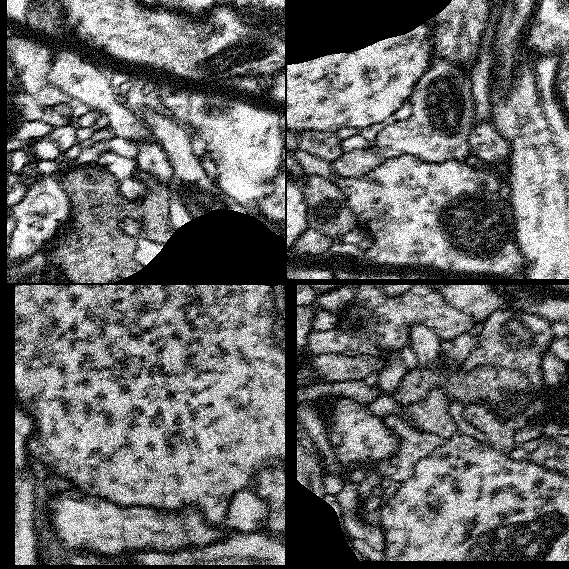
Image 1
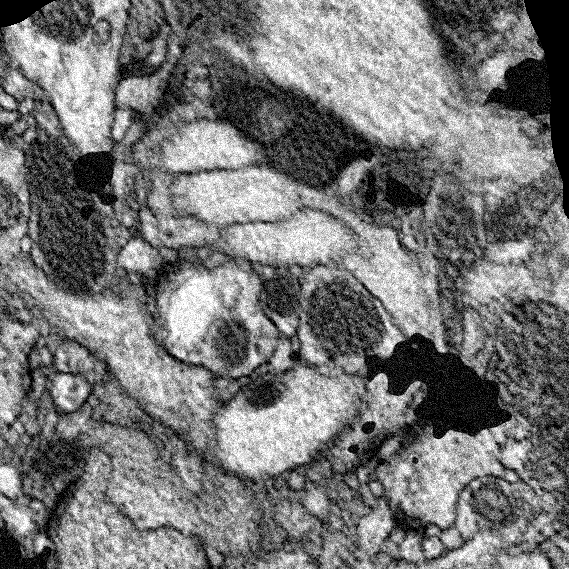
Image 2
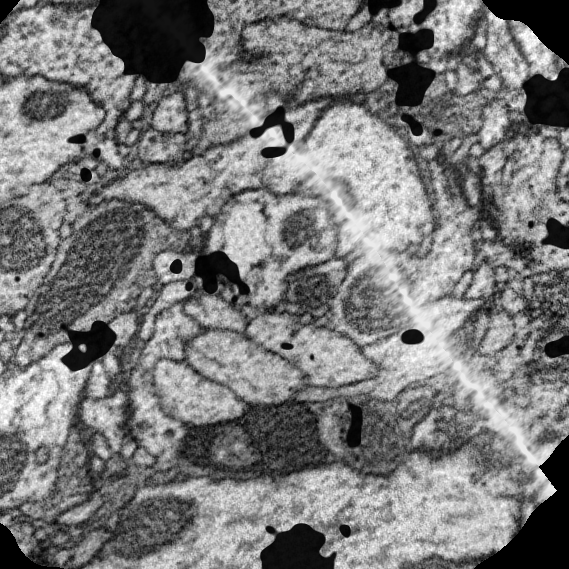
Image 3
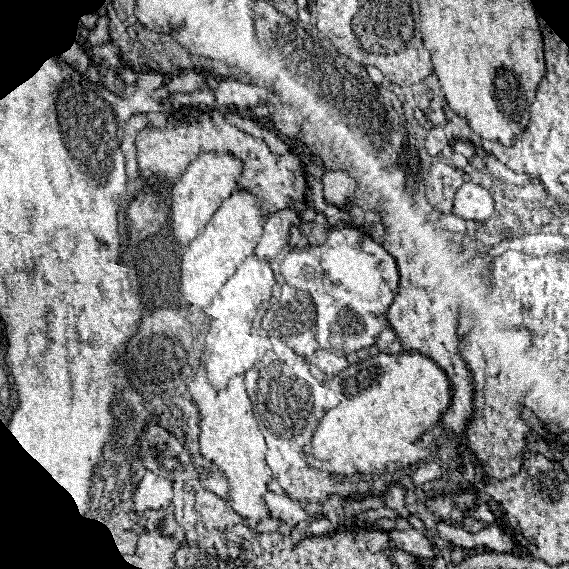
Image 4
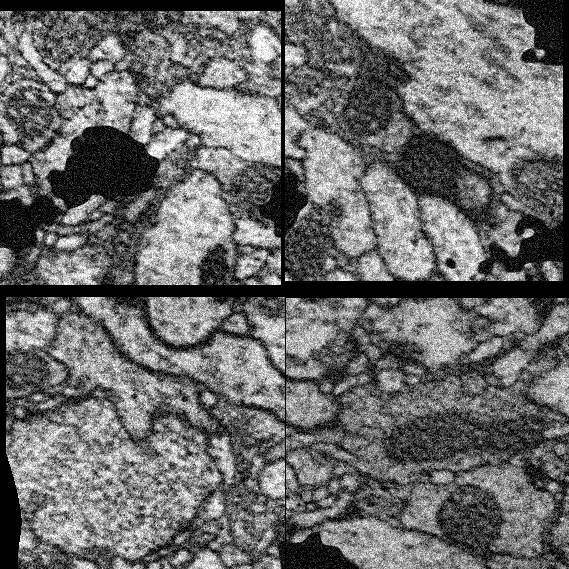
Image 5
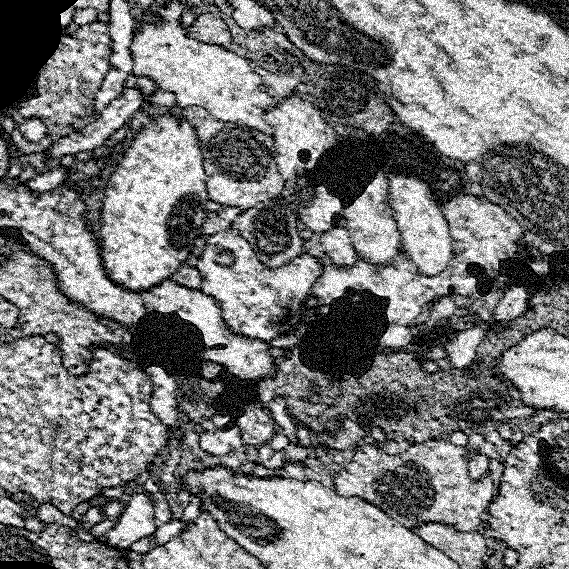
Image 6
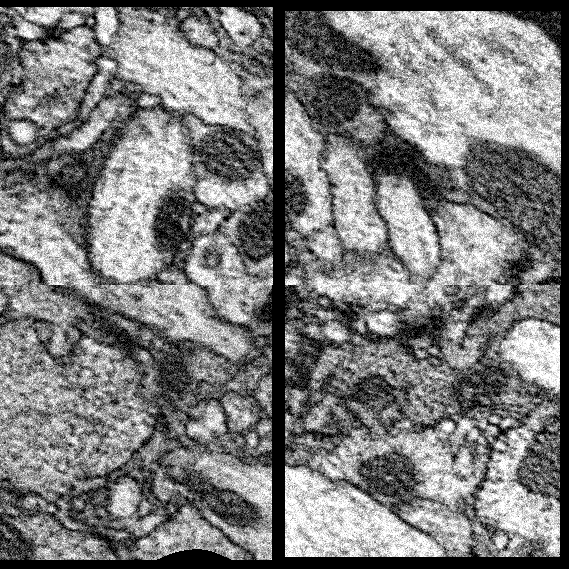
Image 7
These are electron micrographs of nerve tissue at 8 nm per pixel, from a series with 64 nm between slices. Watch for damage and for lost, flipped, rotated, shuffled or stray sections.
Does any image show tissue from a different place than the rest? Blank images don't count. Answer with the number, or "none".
1

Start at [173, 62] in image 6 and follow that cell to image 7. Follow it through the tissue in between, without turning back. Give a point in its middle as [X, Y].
[152, 51]

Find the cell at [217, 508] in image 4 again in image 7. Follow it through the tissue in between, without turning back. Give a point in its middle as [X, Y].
[198, 28]

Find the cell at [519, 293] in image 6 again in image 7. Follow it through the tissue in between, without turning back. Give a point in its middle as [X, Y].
[504, 286]

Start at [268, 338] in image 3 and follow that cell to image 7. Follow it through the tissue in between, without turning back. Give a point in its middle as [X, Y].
[291, 147]

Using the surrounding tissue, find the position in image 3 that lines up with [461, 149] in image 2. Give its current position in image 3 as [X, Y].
[416, 501]

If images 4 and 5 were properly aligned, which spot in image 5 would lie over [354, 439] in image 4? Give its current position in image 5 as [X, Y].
[190, 232]

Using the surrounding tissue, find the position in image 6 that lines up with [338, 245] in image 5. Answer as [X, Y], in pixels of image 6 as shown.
[306, 226]

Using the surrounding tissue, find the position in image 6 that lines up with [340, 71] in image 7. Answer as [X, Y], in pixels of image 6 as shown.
[350, 62]

